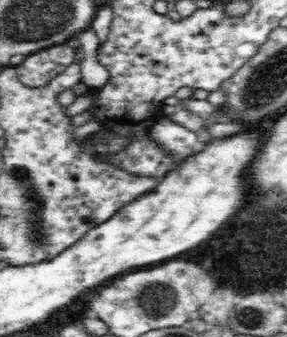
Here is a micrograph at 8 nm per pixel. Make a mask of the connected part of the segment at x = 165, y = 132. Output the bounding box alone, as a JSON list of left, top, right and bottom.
[151,116,204,162]

